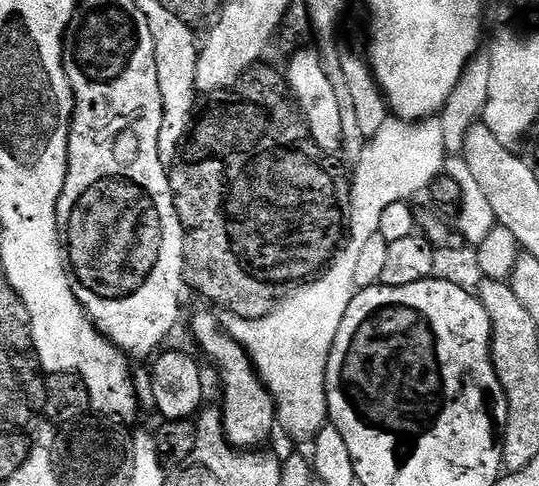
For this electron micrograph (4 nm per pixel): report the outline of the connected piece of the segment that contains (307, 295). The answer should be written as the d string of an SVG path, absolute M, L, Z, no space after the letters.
M390 117L383 123L383 126L379 129L378 133L376 133L375 137L366 140L365 148L362 151L362 157L360 157L359 161L354 166L353 171L355 171L355 173L354 175L351 175L350 178L350 206L347 215L347 240L345 246L342 246L338 250L329 267L310 284L302 284L301 286L298 286L296 290L284 300L283 305L278 305L278 307L267 317L259 317L258 319L239 319L236 317L229 317L226 318L227 321L224 320L223 326L225 330L228 331L229 336L231 336L231 338L236 341L247 354L249 354L249 360L253 363L254 369L257 370L257 375L261 378L266 389L269 390L269 395L273 398L273 402L277 408L277 423L279 424L280 430L282 427L291 438L312 441L316 439L318 433L320 433L320 431L327 425L327 420L329 419L329 402L325 396L327 361L329 360L329 354L331 353L331 345L335 345L335 333L339 333L339 325L343 325L343 313L347 313L347 305L351 305L351 301L354 300L357 292L357 288L354 285L355 270L358 258L360 258L360 253L364 250L365 242L368 242L369 238L378 234L379 223L382 221L382 215L385 209L393 204L408 202L409 198L419 193L424 194L428 190L430 184L432 184L438 176L444 174L444 171L446 170L445 161L447 158L449 158L449 152L444 144L443 127L440 118L434 117L432 119L422 120L420 123L414 123L408 120Z

